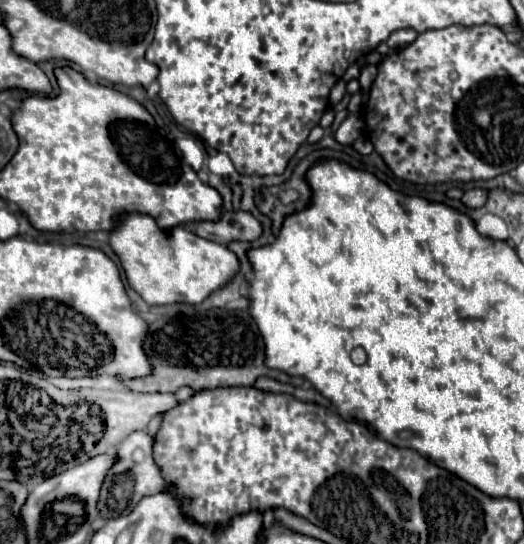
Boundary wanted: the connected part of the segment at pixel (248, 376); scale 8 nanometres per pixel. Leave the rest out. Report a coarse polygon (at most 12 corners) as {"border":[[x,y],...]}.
{"border":[[247,311],[149,323],[131,391],[303,383],[263,363]]}

